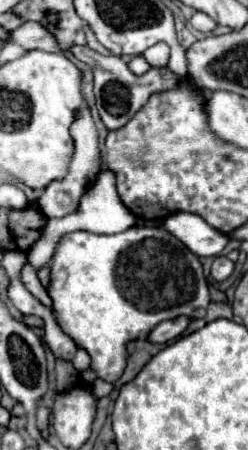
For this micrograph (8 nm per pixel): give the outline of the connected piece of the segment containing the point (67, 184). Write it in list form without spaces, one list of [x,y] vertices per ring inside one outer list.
[[[84,106],[78,114],[76,114],[76,120],[70,128],[72,132],[72,138],[74,138],[74,156],[72,156],[72,162],[70,162],[70,170],[68,170],[68,176],[64,180],[54,180],[48,184],[48,188],[44,190],[44,194],[40,196],[38,204],[42,208],[42,212],[48,216],[48,218],[62,218],[62,216],[68,216],[72,212],[78,210],[78,202],[80,198],[84,196],[86,188],[90,188],[90,184],[96,180],[96,176],[100,174],[100,148],[98,148],[98,132],[96,132],[96,126],[92,122],[92,116],[90,116],[90,110],[88,106]]]

